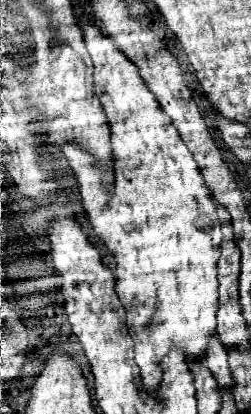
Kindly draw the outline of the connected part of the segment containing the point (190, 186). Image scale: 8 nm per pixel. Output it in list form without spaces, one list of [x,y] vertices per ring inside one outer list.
[[[82,17],[80,29],[84,33],[84,41],[90,47],[90,57],[94,63],[96,95],[102,101],[112,131],[110,139],[116,159],[114,191],[108,193],[104,189],[100,171],[92,165],[92,155],[82,145],[64,145],[62,151],[70,167],[76,171],[84,209],[96,237],[114,253],[116,293],[128,313],[128,325],[134,337],[134,361],[140,367],[144,389],[156,397],[156,389],[162,383],[162,357],[168,355],[170,349],[178,349],[186,355],[188,361],[200,361],[206,355],[208,339],[216,335],[216,311],[220,297],[216,265],[220,259],[222,231],[220,225],[212,225],[214,221],[208,221],[210,215],[216,219],[216,205],[200,175],[198,163],[192,159],[192,153],[180,139],[172,121],[166,117],[166,113],[162,113],[158,101],[144,85],[136,65],[132,65],[124,53],[116,49],[112,37],[106,37],[92,19]]]

